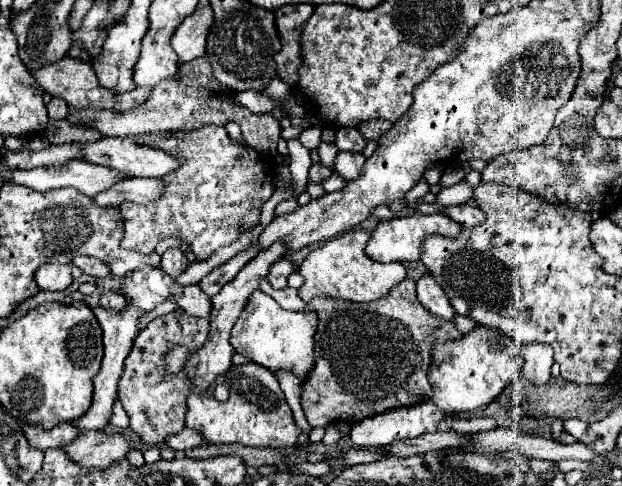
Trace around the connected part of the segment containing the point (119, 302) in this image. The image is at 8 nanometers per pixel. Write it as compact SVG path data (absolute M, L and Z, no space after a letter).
M111 289L111 291L105 291L103 295L101 295L101 301L99 301L99 305L105 305L109 311L123 311L125 309L125 297L117 291L117 289Z

